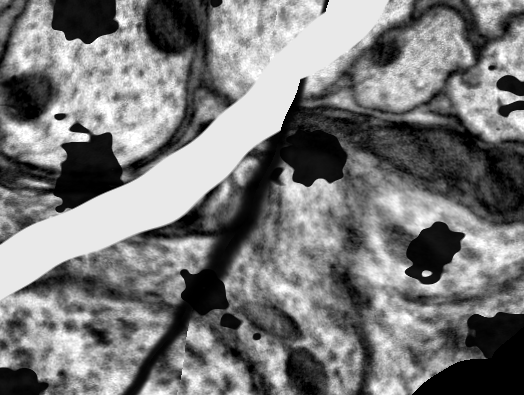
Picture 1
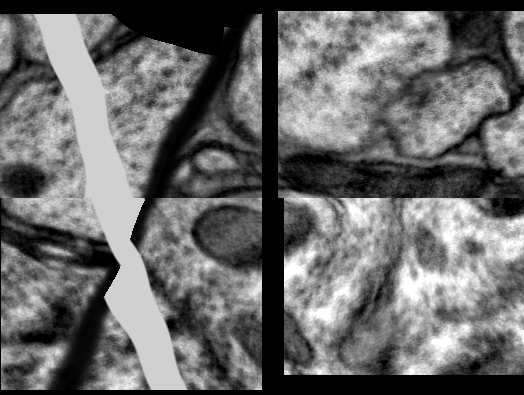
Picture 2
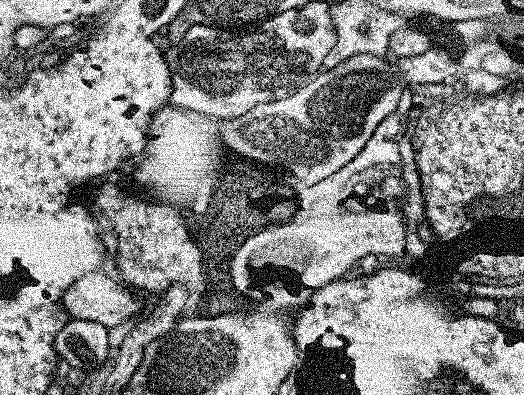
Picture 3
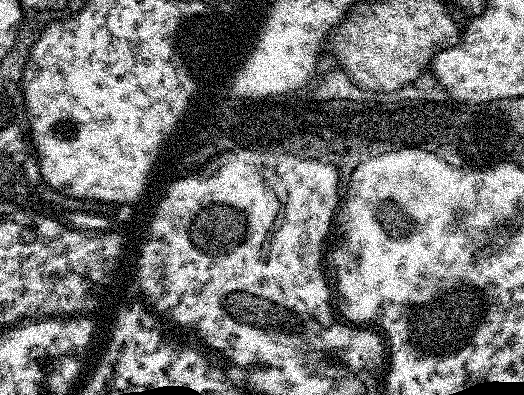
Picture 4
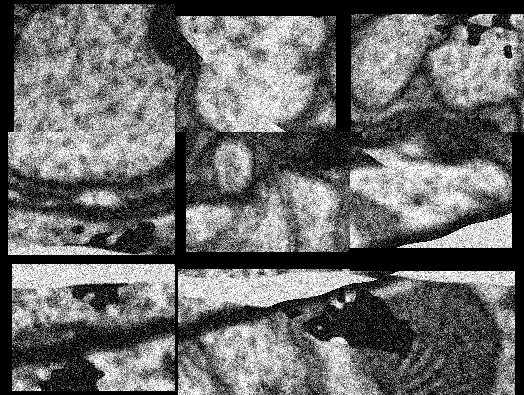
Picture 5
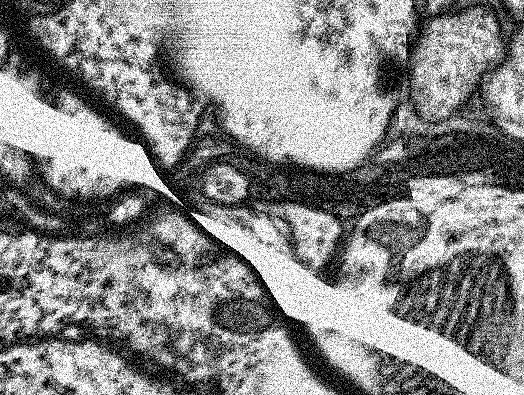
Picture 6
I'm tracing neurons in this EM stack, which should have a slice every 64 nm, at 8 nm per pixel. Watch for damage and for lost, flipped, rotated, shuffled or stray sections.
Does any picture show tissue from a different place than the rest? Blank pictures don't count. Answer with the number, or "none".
3

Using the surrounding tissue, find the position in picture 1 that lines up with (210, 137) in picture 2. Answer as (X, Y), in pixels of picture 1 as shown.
(207, 117)

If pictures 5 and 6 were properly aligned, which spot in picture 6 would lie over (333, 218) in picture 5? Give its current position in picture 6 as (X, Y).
(341, 242)

